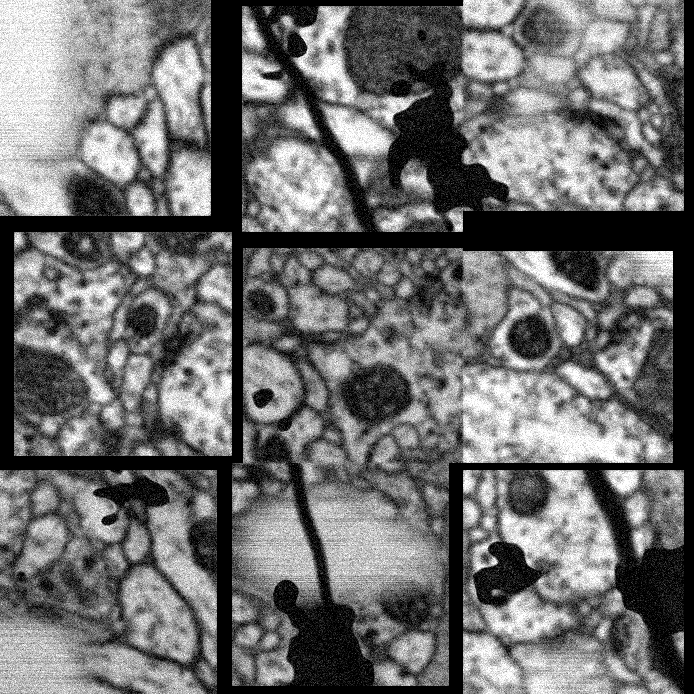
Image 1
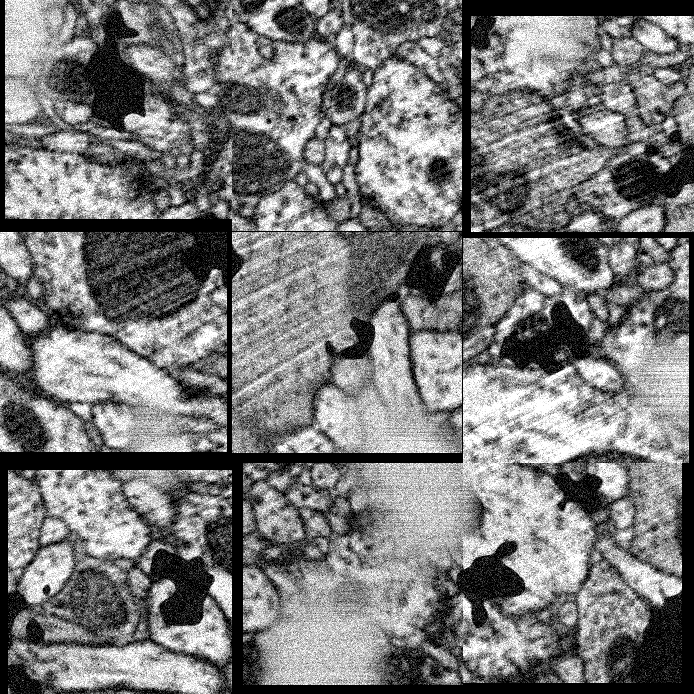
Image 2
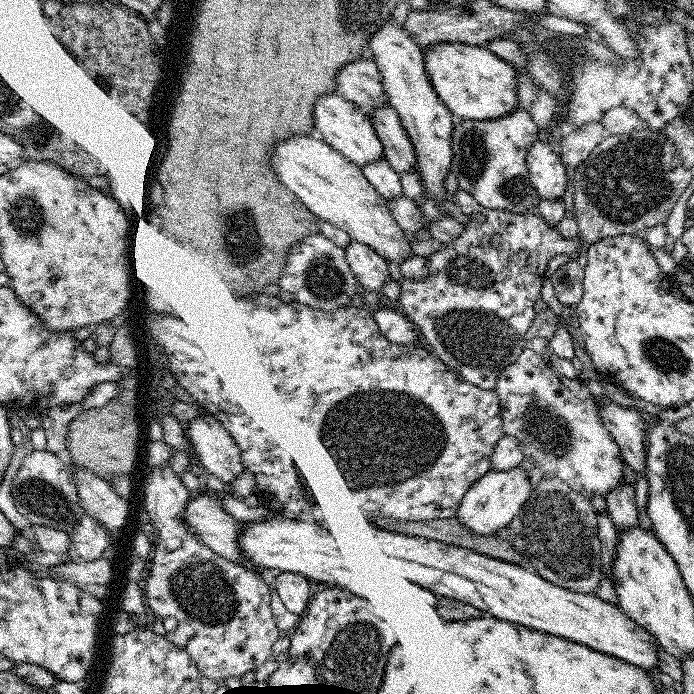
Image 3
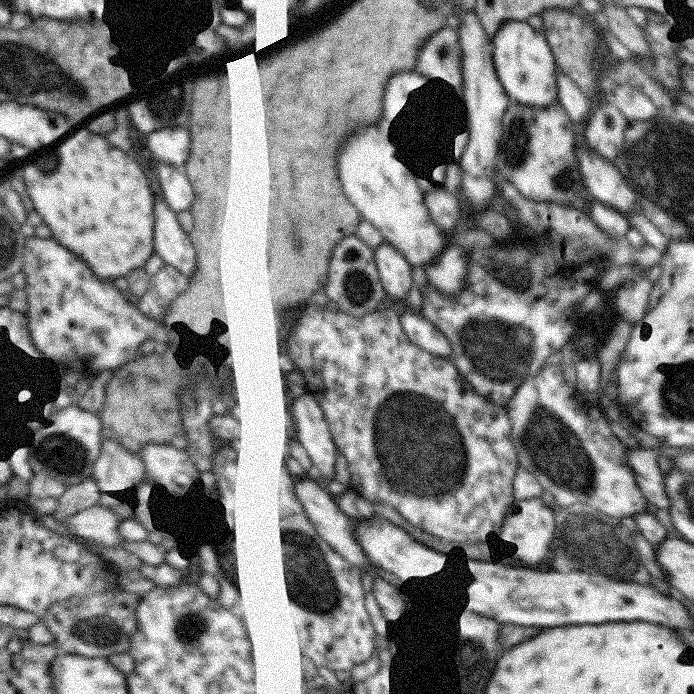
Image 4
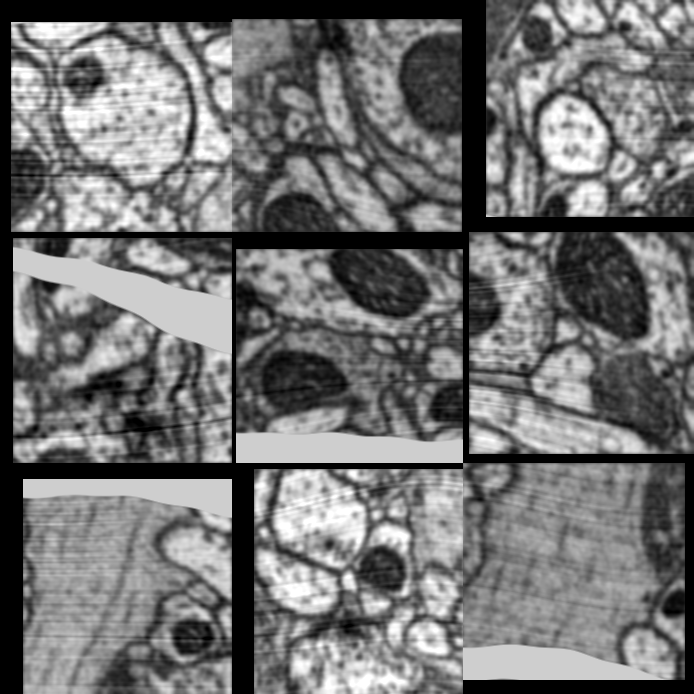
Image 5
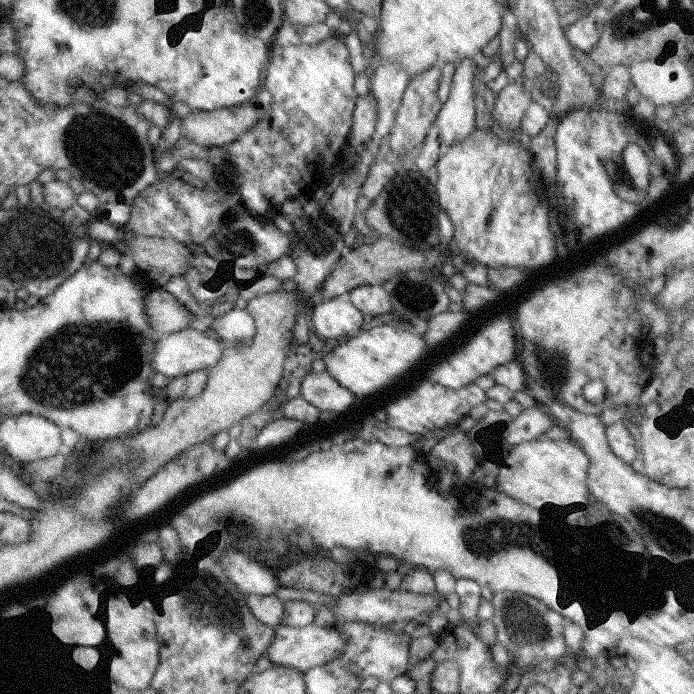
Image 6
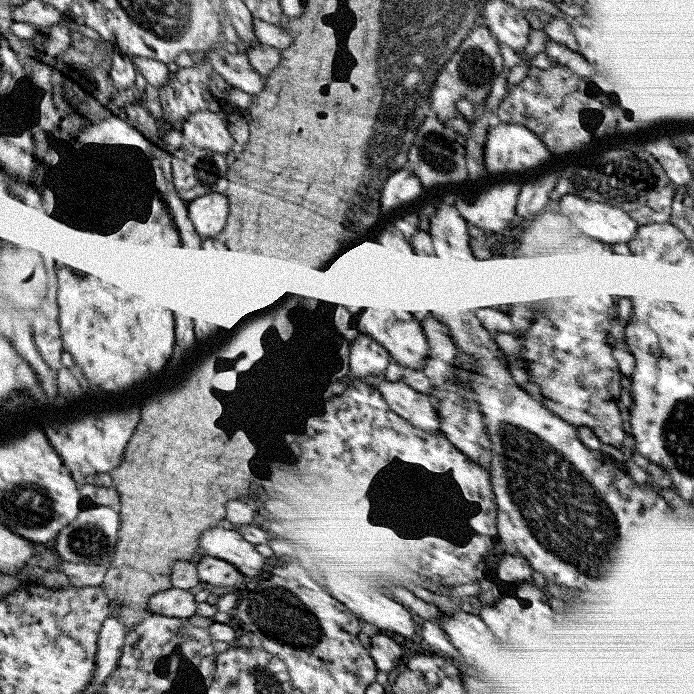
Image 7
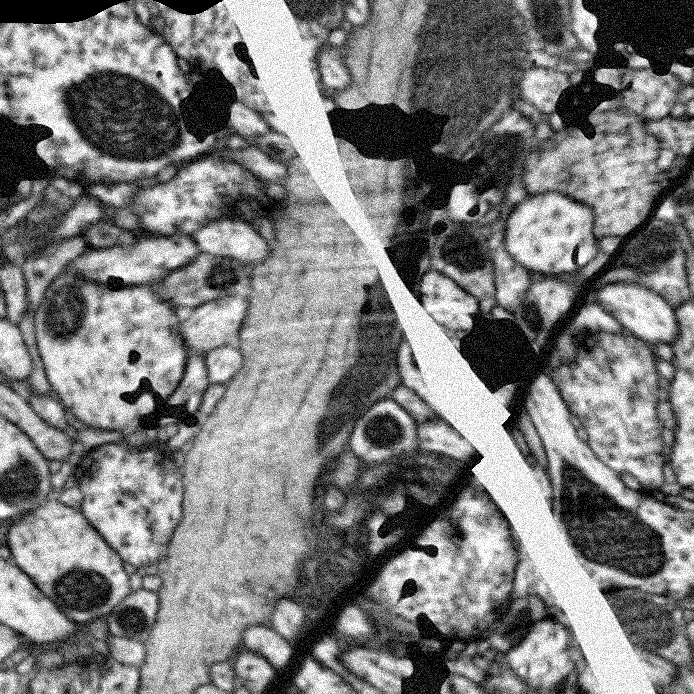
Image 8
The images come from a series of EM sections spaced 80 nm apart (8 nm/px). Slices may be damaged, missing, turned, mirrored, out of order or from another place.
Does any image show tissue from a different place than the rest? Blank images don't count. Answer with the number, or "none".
6

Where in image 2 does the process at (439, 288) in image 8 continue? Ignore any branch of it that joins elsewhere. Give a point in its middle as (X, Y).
(337, 416)

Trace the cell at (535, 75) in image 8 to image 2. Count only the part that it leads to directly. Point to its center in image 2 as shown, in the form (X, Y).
(277, 521)

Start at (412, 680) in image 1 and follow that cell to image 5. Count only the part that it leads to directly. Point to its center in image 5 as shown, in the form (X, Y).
(227, 90)

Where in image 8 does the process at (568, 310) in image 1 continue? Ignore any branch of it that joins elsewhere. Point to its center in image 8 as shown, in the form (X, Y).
(443, 438)

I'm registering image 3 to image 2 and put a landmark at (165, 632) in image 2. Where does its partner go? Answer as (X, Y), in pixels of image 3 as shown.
(624, 593)

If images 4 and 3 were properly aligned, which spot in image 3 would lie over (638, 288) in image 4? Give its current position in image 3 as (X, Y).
(571, 274)

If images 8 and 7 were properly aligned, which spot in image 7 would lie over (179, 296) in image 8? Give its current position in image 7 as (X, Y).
(177, 190)

